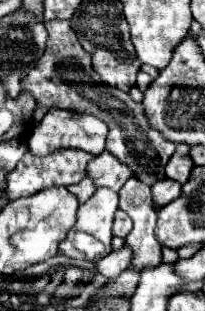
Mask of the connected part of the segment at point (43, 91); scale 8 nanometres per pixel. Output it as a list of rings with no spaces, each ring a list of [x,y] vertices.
[[[49,20],[49,22],[45,22],[45,28],[49,32],[45,54],[39,58],[37,66],[29,74],[25,74],[25,78],[21,80],[23,92],[31,92],[31,96],[37,102],[33,120],[31,120],[31,128],[27,128],[23,136],[29,136],[31,130],[43,120],[43,116],[51,108],[71,110],[71,112],[79,112],[79,114],[93,114],[109,126],[109,136],[107,136],[109,154],[113,154],[117,160],[127,164],[133,170],[135,178],[139,178],[141,182],[149,184],[149,186],[163,180],[165,164],[173,156],[175,144],[161,138],[161,134],[157,134],[157,130],[149,128],[149,122],[143,112],[143,104],[133,102],[129,94],[125,94],[121,90],[113,90],[111,86],[105,86],[101,82],[101,78],[93,72],[89,54],[81,48],[81,44],[67,20]]]

